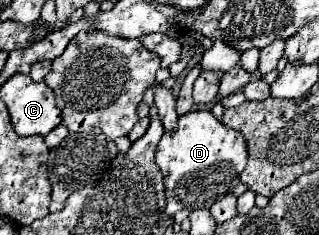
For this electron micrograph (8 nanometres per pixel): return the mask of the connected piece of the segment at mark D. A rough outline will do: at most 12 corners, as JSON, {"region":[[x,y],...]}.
{"region":[[210,110],[180,116],[156,164],[166,212],[238,186],[246,140]]}

